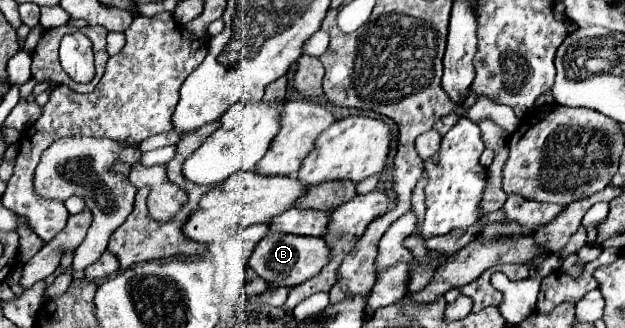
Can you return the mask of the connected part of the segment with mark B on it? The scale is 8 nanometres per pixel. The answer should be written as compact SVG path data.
M268 230L266 236L254 246L250 266L264 280L270 280L270 288L278 286L296 286L304 280L316 276L332 260L332 246L322 236L296 236L296 234L278 234Z

